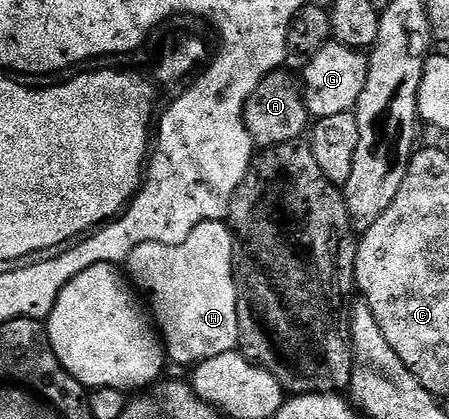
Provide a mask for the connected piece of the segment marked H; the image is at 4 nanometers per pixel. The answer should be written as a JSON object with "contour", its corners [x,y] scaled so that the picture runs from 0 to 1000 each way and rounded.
{"contour":[[[499,525],[432,539],[414,578],[298,587],[281,623],[281,659],[325,718],[381,866],[434,874],[532,823],[521,566]]]}

